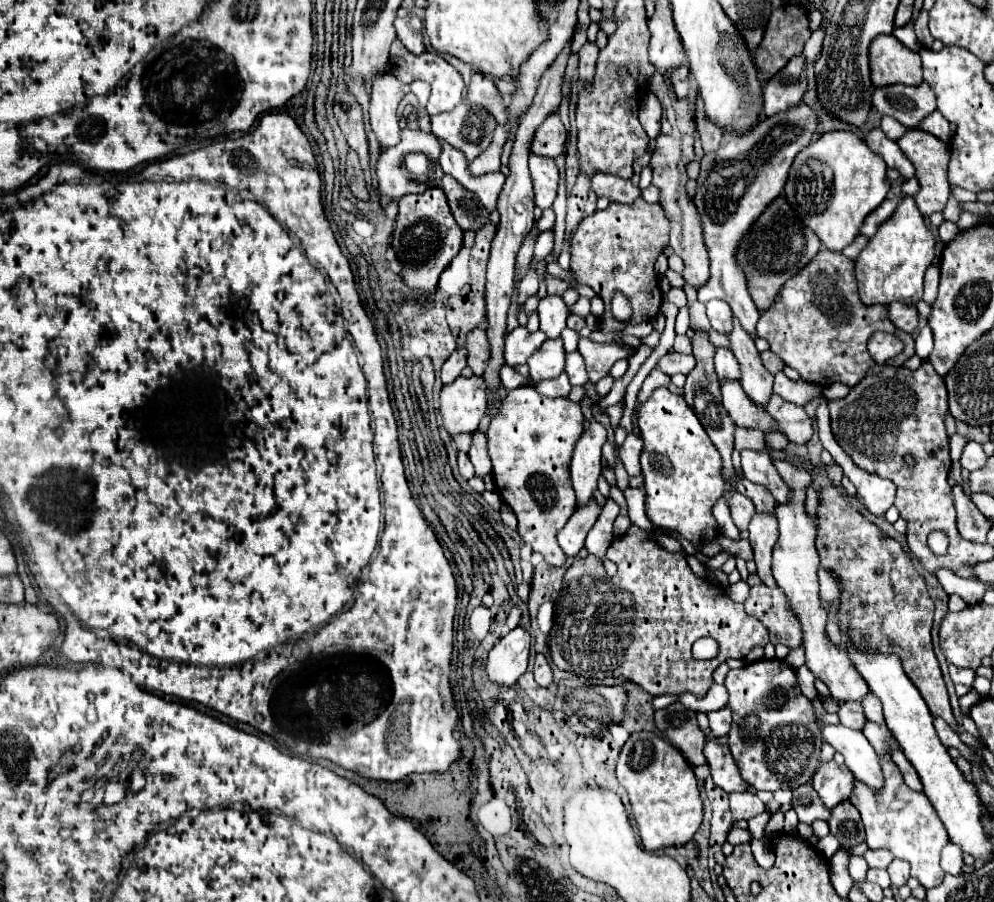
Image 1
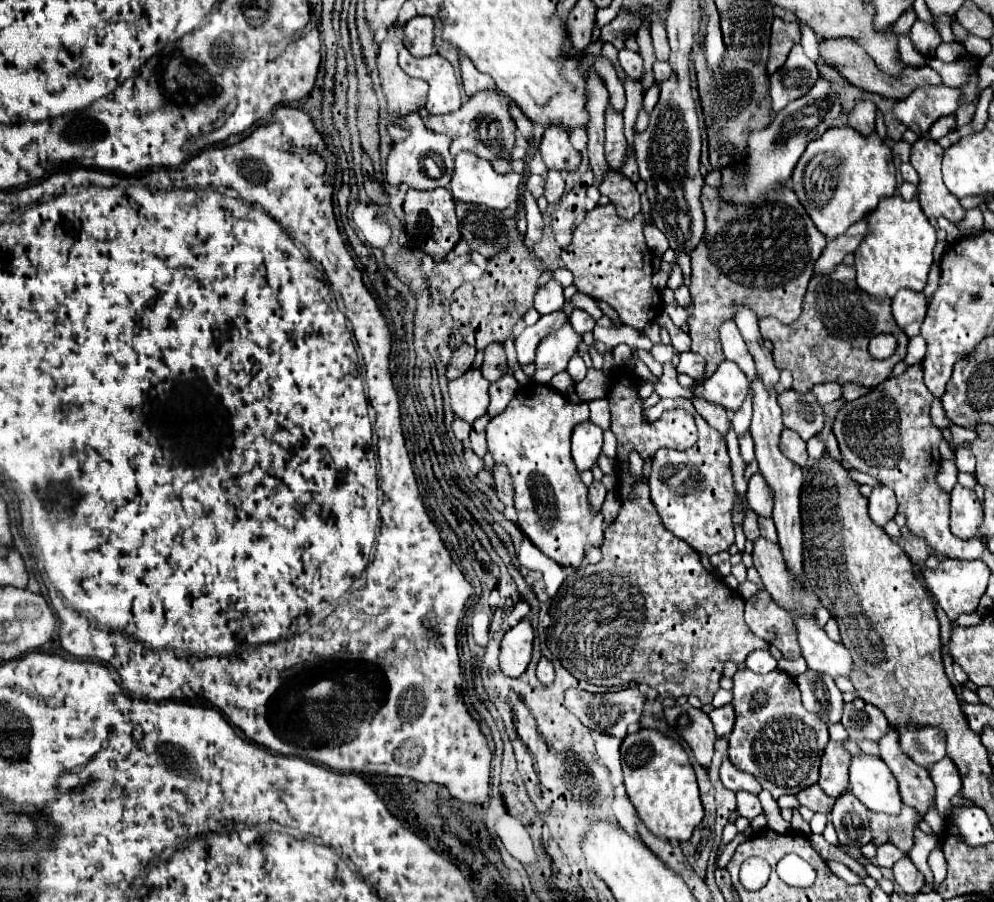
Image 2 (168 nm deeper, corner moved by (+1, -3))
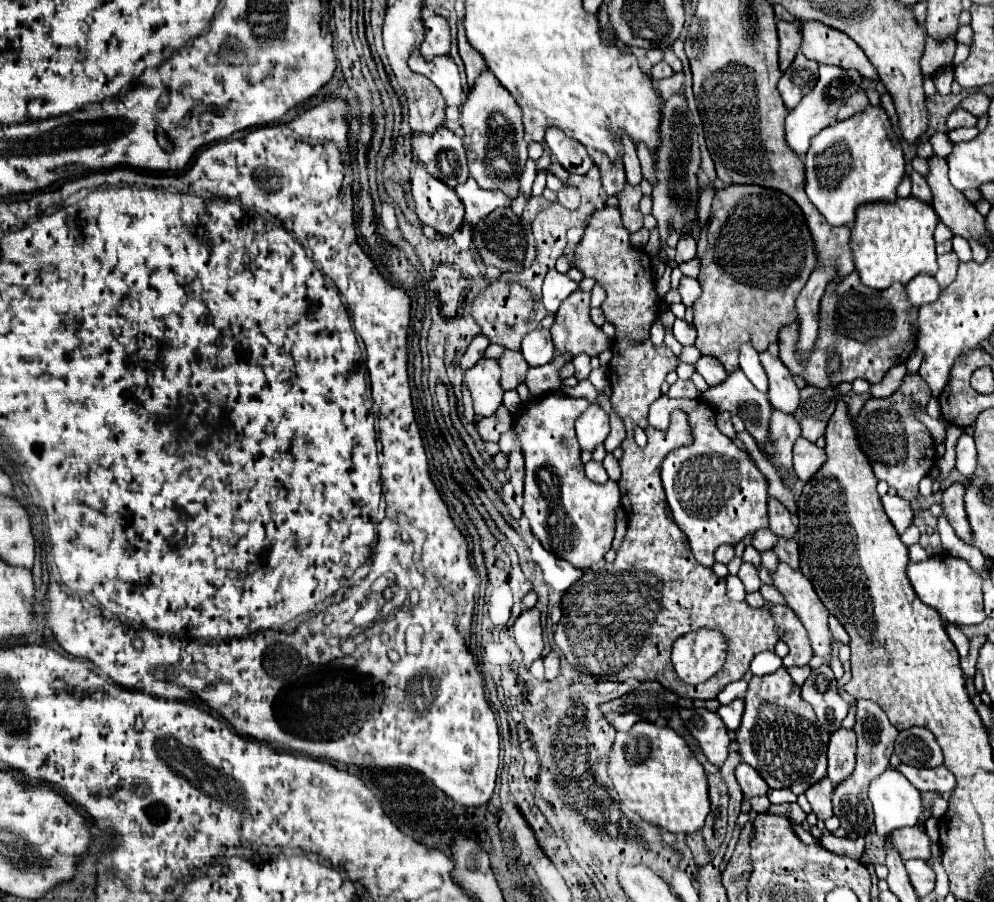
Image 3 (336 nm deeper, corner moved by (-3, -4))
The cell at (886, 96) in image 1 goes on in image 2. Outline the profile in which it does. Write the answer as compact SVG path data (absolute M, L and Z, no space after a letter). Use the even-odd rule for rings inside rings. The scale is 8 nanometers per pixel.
M919 87L895 105L895 115L917 135L927 135L935 119L951 115L959 109L961 99L963 93L955 87Z

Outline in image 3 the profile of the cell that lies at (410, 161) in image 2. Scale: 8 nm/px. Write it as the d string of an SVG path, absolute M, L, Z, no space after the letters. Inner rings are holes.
M437 128L433 134L411 138L411 156L421 162L425 170L455 188L469 176L461 138L447 128Z

